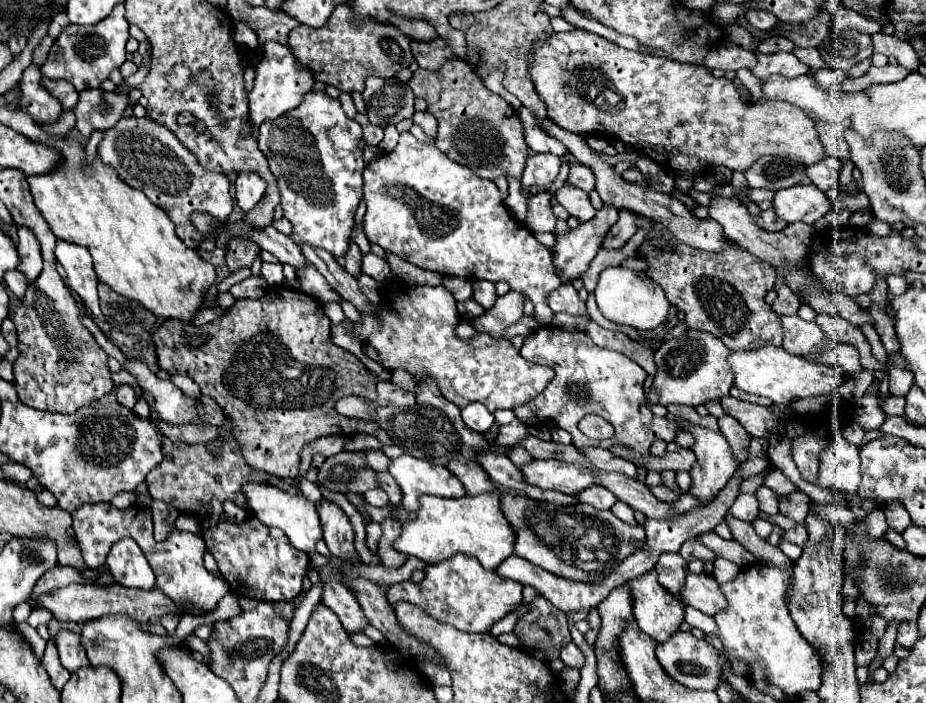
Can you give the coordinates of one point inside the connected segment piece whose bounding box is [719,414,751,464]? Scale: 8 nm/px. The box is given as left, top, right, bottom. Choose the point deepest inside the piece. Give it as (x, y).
(738, 438)

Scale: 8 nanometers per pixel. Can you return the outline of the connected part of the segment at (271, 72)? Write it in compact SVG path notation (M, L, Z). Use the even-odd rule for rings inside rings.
M267 42L263 50L263 60L255 68L255 82L249 92L249 116L247 122L257 128L267 120L273 120L287 110L293 110L301 104L303 94L313 88L313 76L309 70L301 68L291 50L287 46L281 46L277 42Z

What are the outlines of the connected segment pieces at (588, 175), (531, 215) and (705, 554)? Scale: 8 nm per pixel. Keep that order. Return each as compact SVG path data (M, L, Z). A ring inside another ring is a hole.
M569 162L569 178L567 178L567 184L571 186L577 186L585 192L591 192L595 188L595 176L593 172L587 168L587 166L581 166L579 162Z
M539 192L529 196L527 202L527 218L525 218L525 226L531 232L553 232L555 230L555 214L551 210L551 192Z
M697 538L687 540L687 542L681 546L681 554L683 554L683 558L685 558L687 562L691 562L693 558L699 558L701 562L707 562L707 560L715 560L715 558L717 558L715 552L709 550L707 546L703 546Z

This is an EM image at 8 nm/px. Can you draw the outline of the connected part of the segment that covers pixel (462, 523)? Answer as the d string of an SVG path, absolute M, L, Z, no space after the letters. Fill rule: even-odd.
M477 494L463 498L423 496L415 522L403 524L401 536L395 540L395 550L417 556L427 564L443 562L453 554L477 556L485 570L495 570L513 554L513 528L501 514L501 498L497 494Z

